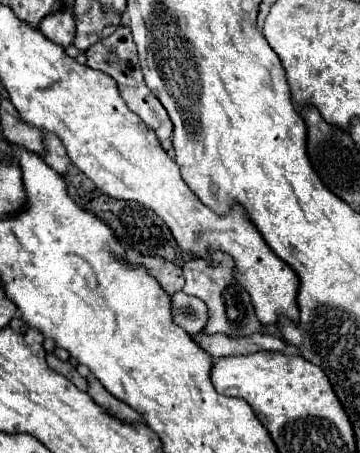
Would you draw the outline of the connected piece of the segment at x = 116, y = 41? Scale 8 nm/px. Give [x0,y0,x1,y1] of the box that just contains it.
[87,24,173,140]

